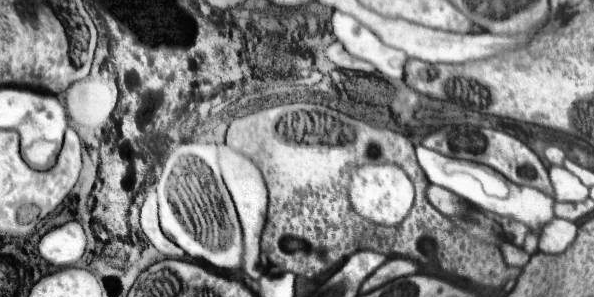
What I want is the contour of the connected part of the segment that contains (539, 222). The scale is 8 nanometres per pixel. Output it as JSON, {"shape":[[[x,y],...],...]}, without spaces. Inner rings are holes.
{"shape":[[[421,145],[415,147],[417,151],[417,161],[419,167],[423,169],[425,177],[429,179],[429,183],[439,185],[449,189],[451,193],[459,195],[461,199],[465,199],[469,205],[481,209],[481,211],[489,211],[495,215],[503,215],[503,217],[513,217],[515,221],[525,223],[531,231],[525,239],[523,249],[533,255],[537,251],[537,239],[541,229],[555,217],[553,215],[553,197],[535,189],[535,187],[527,187],[527,185],[515,185],[509,179],[505,179],[501,173],[497,173],[495,169],[489,169],[487,165],[481,163],[473,163],[473,161],[463,161],[463,159],[453,159],[453,157],[445,157],[437,151],[425,149]],[[489,173],[497,173],[497,179],[489,179]]]}

